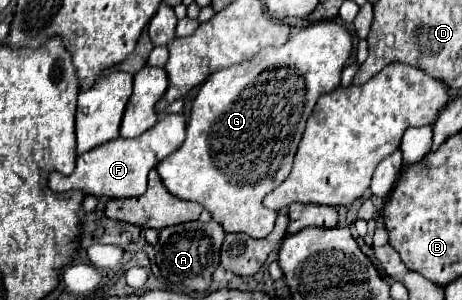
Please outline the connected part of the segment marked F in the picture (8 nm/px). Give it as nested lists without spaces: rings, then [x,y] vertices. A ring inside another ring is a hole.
[[[166,114],[160,116],[158,122],[146,130],[142,136],[134,140],[116,138],[108,144],[100,144],[92,148],[90,152],[78,156],[76,168],[70,176],[64,176],[60,172],[50,172],[48,186],[52,192],[70,192],[80,190],[88,196],[96,198],[132,198],[140,196],[146,190],[146,176],[148,172],[168,154],[172,154],[186,136],[186,120],[182,114]]]

